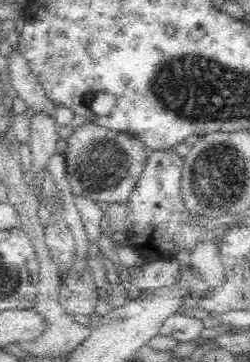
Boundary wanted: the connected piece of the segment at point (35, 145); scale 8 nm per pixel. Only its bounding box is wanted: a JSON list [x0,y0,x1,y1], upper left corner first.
[28,113,58,169]

